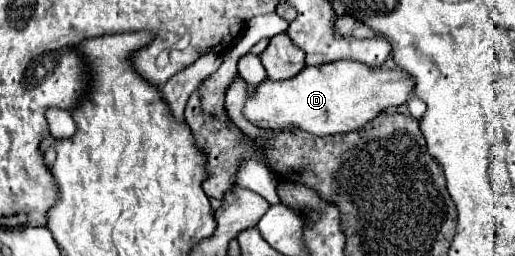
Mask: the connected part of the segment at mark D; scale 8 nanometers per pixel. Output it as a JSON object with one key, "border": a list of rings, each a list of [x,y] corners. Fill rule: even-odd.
{"border":[[[332,62],[326,66],[306,66],[292,80],[270,80],[258,84],[246,98],[242,114],[254,126],[266,130],[306,130],[316,136],[356,130],[378,112],[404,104],[414,86],[404,70],[372,70],[360,62]]]}

